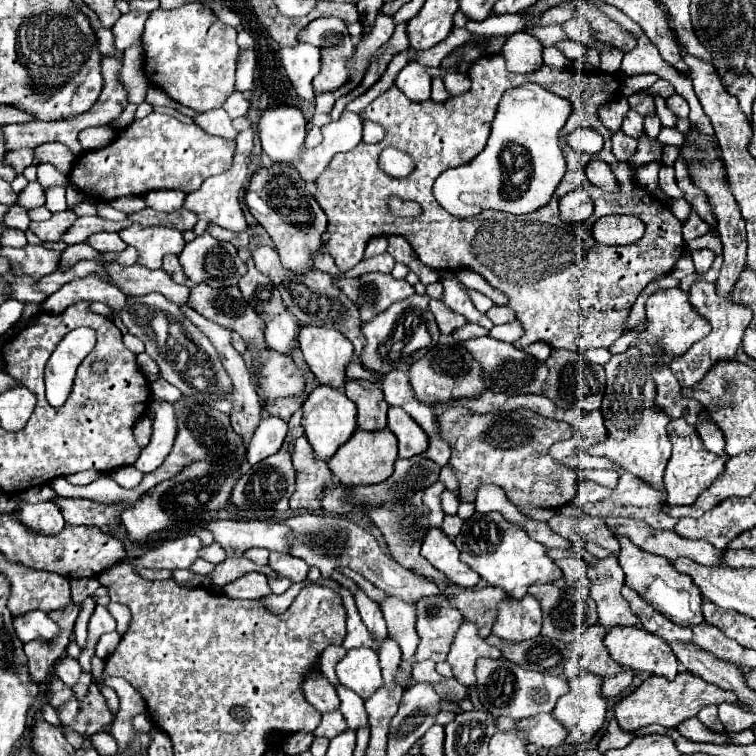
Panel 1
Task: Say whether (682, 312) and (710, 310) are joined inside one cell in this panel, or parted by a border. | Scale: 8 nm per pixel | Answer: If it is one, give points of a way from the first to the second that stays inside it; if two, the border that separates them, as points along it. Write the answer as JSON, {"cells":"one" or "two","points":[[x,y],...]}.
{"cells":"two","points":[[705,338],[710,334],[709,321],[699,316],[696,310],[693,310],[693,305],[689,302],[688,295]]}

